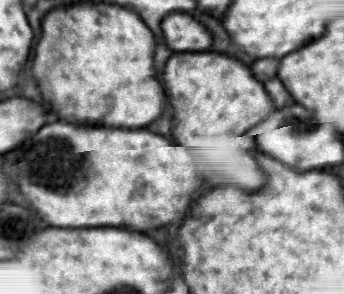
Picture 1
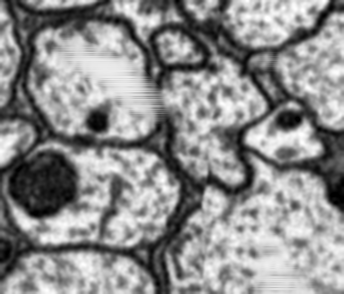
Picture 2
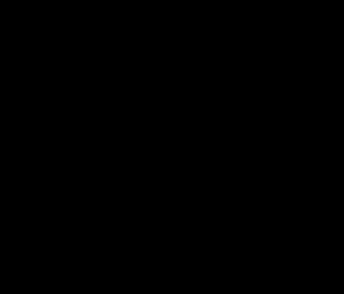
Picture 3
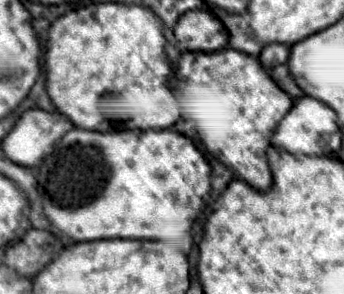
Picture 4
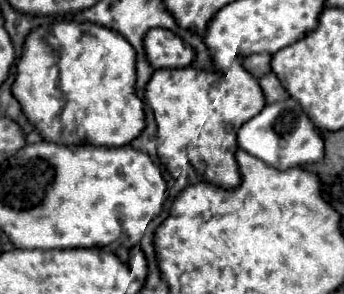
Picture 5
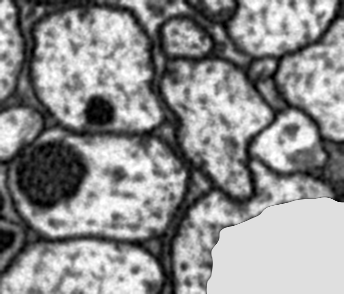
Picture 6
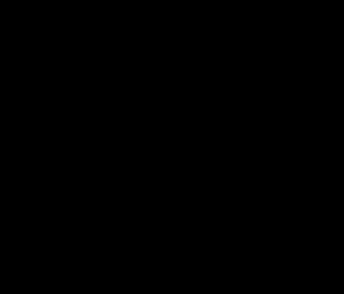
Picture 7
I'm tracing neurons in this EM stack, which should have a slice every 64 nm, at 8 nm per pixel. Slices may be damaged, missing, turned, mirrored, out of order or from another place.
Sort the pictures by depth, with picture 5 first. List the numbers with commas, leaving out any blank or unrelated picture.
5, 1, 2, 6, 4

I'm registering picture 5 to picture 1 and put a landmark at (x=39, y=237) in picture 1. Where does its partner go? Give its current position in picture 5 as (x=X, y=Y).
(x=13, y=259)

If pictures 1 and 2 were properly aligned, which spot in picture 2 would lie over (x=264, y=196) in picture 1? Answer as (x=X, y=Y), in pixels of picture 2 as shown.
(x=242, y=195)

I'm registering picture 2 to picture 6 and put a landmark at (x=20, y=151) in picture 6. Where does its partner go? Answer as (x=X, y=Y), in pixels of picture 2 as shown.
(x=20, y=160)

